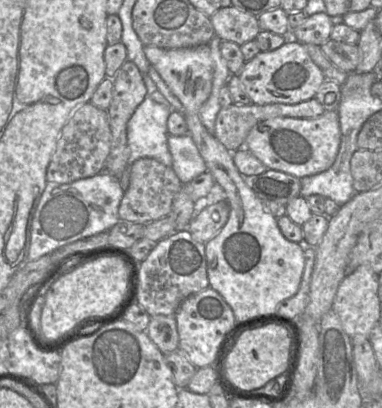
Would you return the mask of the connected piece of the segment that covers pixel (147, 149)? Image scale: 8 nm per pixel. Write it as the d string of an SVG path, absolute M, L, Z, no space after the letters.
M146 96L130 118L127 124L128 163L118 177L124 192L129 186L130 167L136 160L149 157L172 166L172 155L167 142L167 120L170 113L169 107Z

